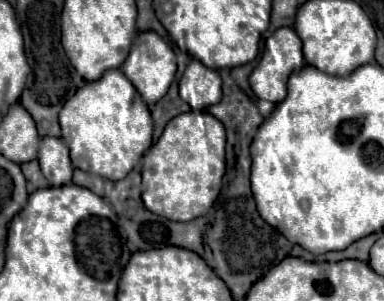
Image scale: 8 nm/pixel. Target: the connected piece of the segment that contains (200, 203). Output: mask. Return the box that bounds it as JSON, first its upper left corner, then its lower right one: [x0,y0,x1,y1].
[141,112,225,222]

